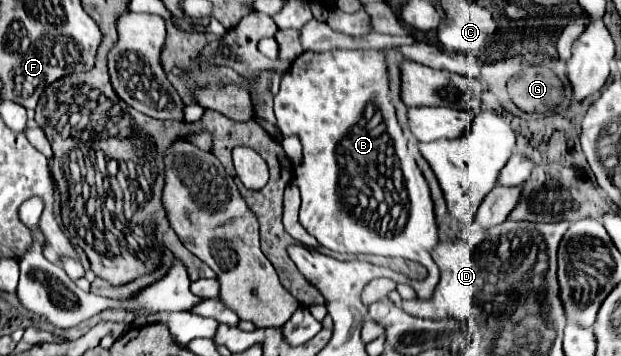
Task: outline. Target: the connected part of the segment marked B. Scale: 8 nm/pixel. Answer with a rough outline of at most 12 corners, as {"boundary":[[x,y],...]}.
{"boundary":[[381,50],[303,52],[273,100],[299,222],[439,282]]}

